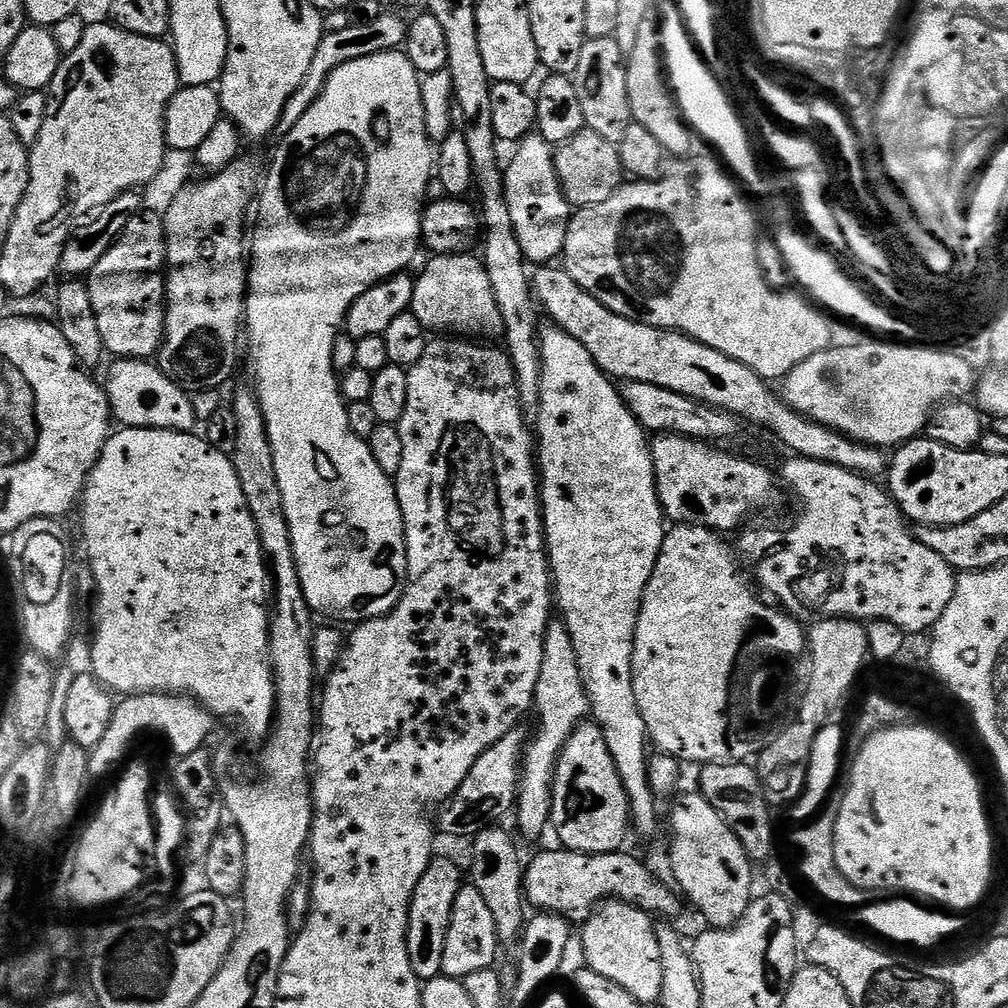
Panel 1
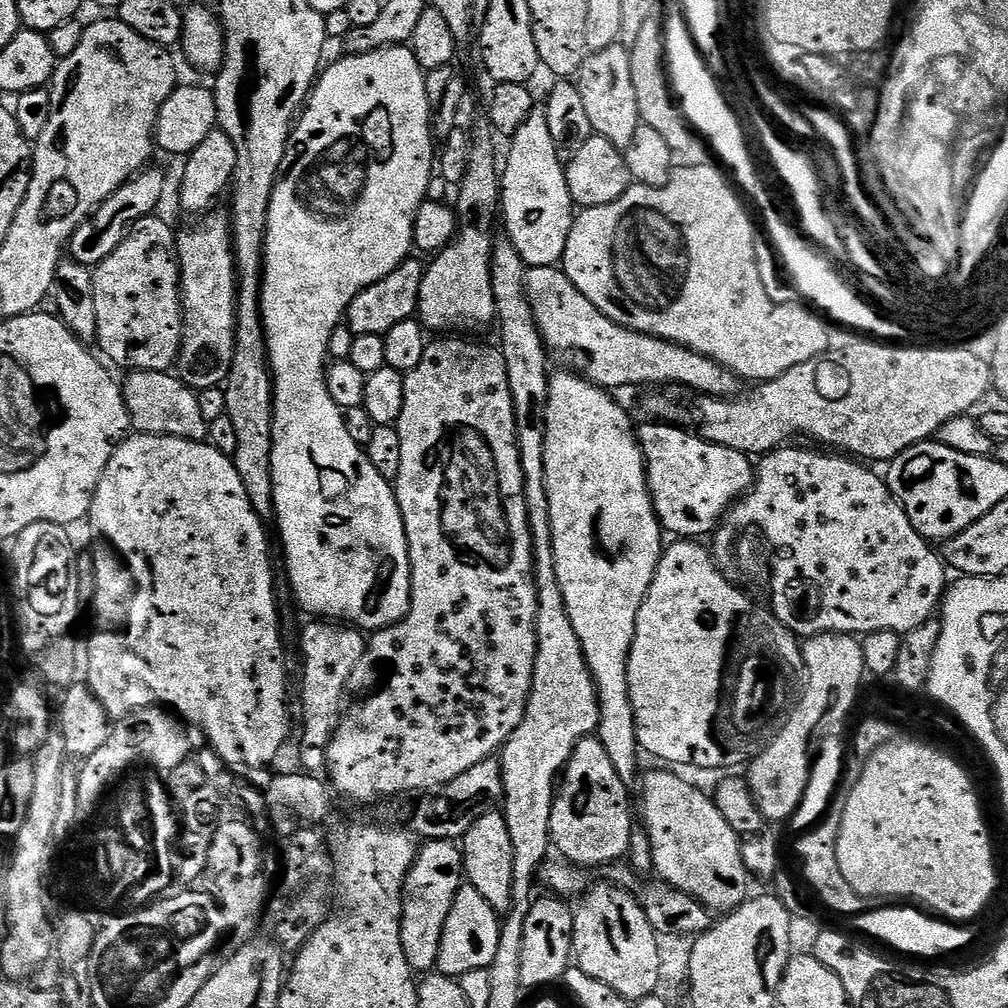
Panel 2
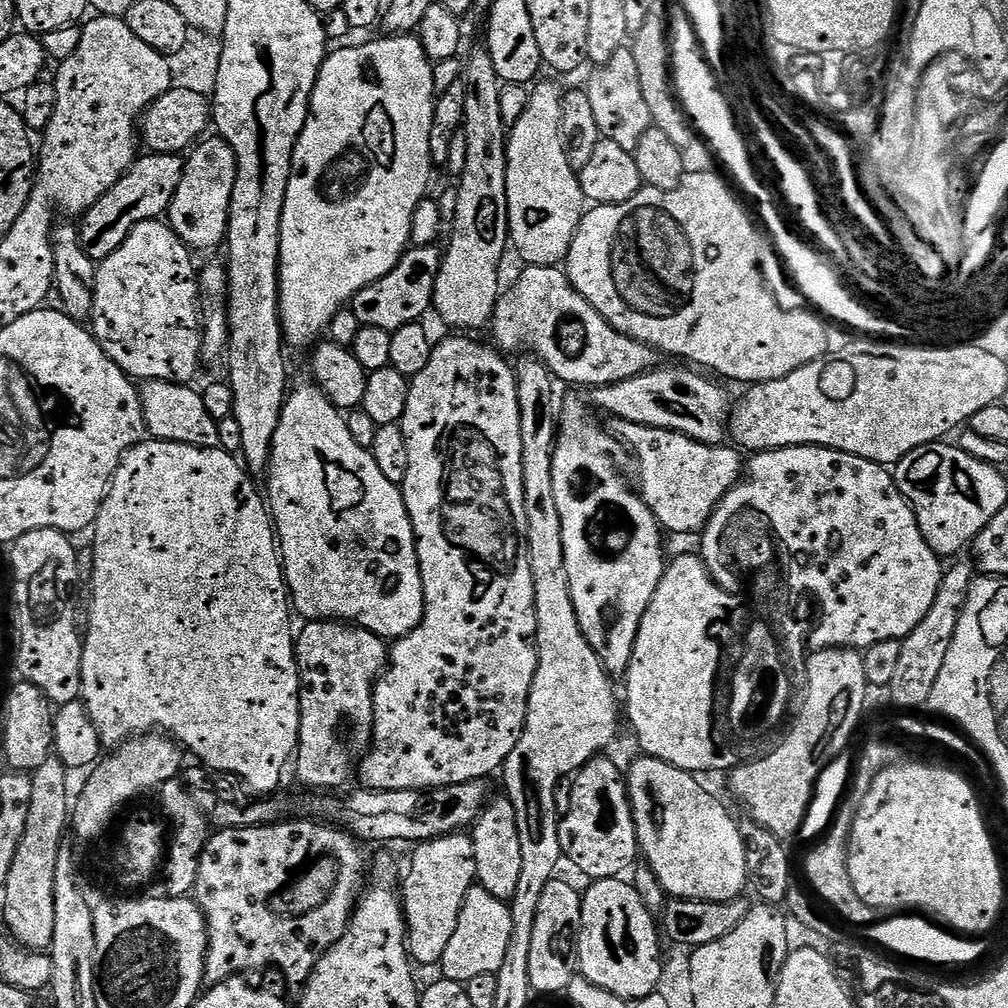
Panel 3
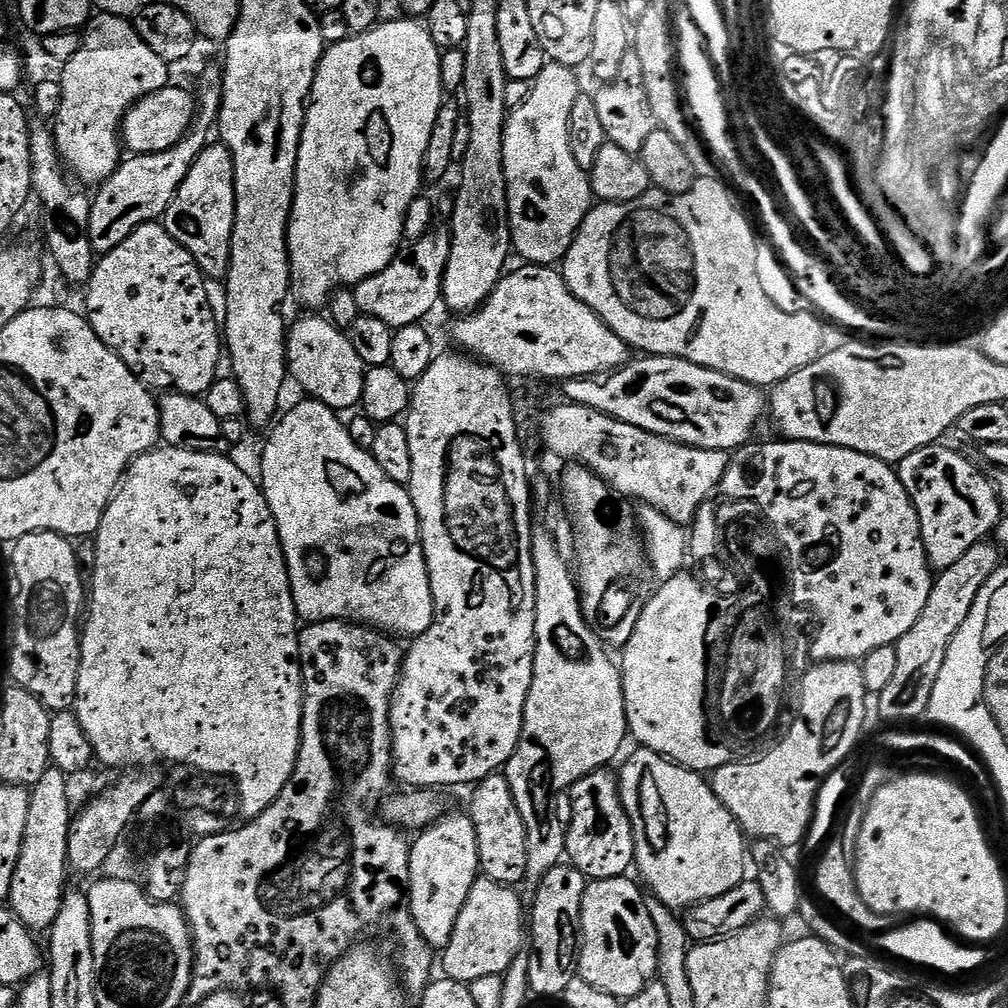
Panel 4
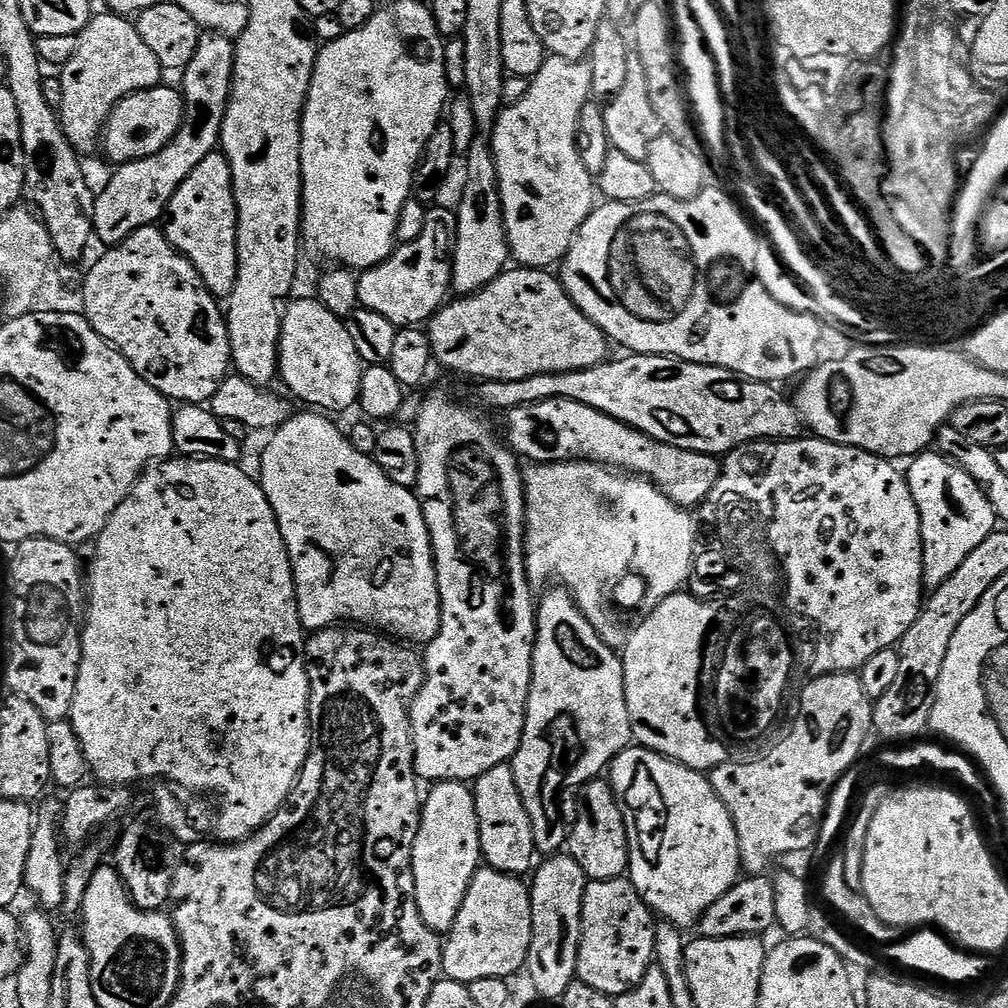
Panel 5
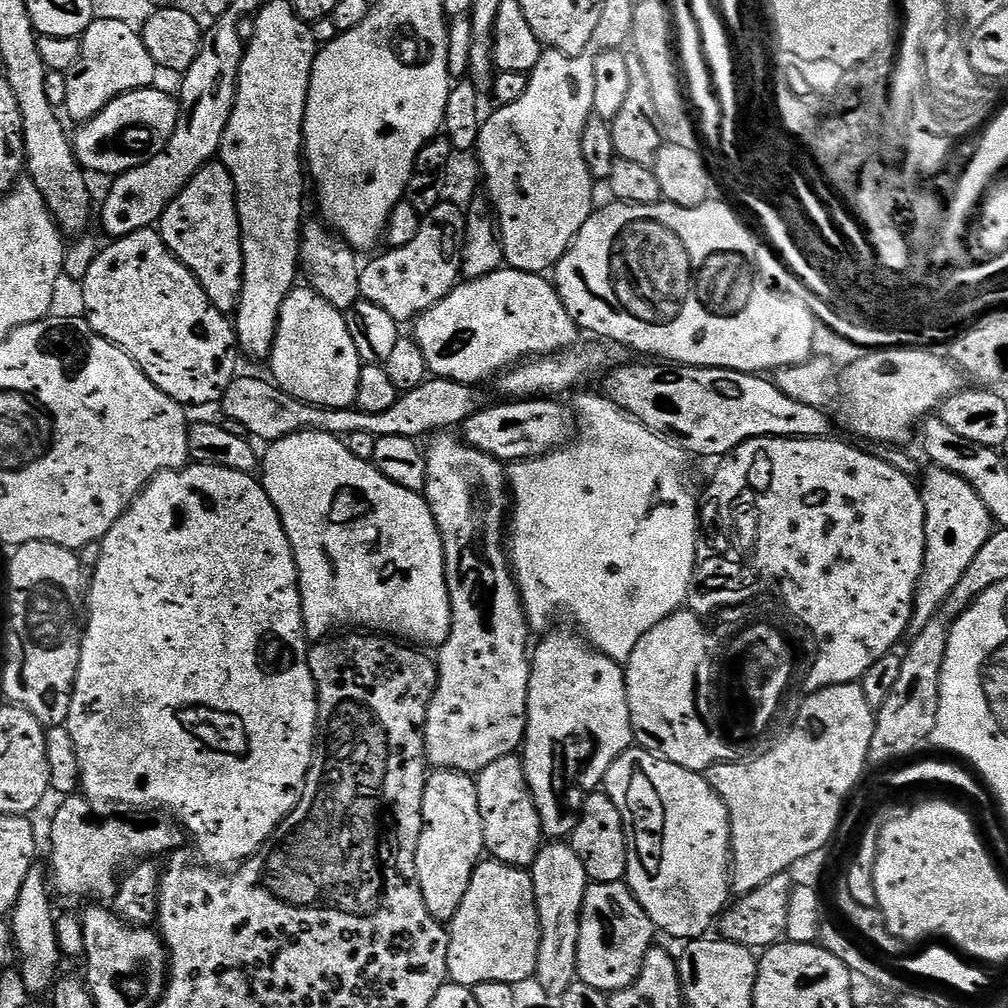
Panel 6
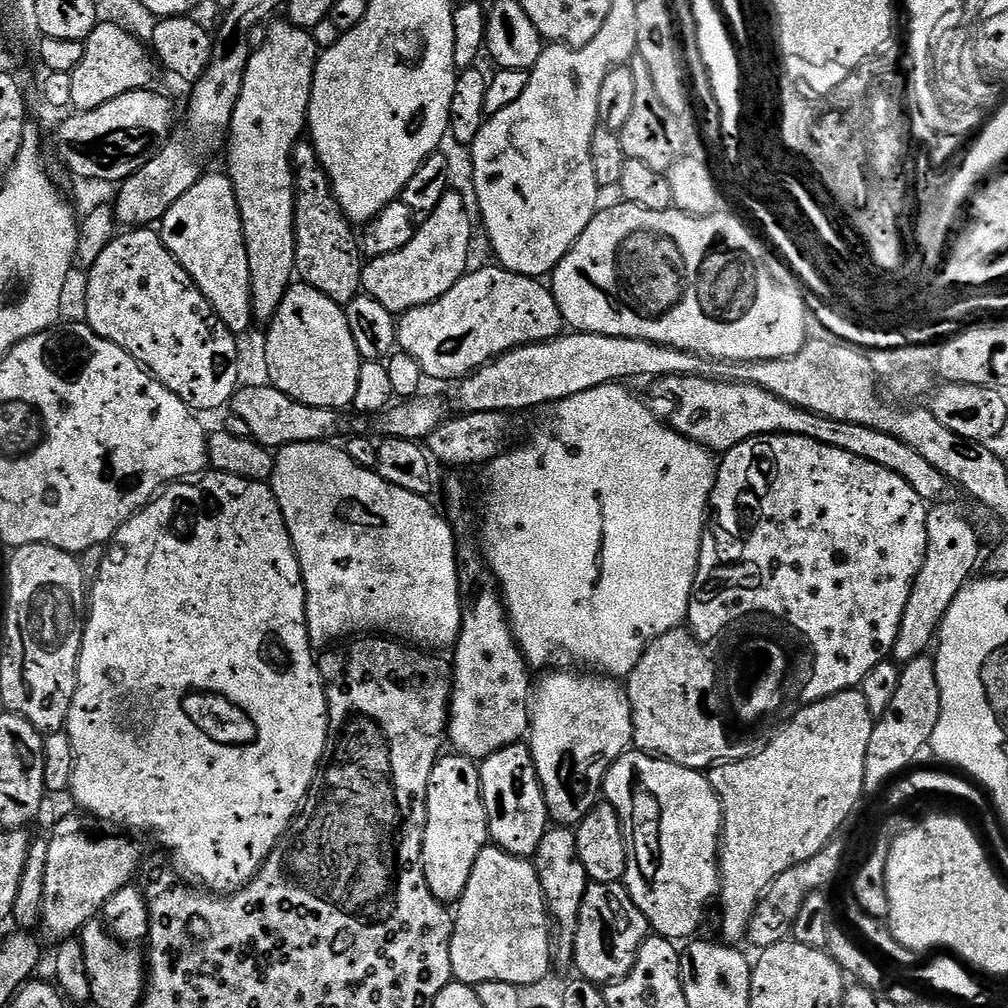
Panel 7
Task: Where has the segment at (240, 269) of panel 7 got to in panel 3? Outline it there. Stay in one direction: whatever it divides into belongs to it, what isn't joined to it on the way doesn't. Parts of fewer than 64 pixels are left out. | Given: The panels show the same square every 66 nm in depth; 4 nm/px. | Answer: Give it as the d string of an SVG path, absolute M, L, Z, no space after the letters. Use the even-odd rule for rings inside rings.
M212 134L201 139L187 153L184 173L178 182L174 198L168 204L166 220L177 238L187 244L189 249L216 248L225 243L235 181L236 155L232 147L225 140L221 140L219 135Z

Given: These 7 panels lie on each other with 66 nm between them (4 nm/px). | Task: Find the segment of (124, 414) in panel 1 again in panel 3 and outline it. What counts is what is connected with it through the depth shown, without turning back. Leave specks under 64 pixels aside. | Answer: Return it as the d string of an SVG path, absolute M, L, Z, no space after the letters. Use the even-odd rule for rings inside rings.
M145 380L139 385L138 393L149 437L199 448L220 447L217 420L206 414L206 402L197 389L195 392L188 384L175 384L169 380Z

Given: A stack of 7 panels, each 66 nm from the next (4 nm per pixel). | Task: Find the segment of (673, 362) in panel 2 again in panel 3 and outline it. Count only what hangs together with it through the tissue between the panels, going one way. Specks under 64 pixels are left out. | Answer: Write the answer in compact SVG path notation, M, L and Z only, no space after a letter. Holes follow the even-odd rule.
M537 264L523 270L516 285L497 300L496 311L492 313L491 339L501 353L523 350L539 358L557 381L588 384L589 389L622 382L657 367L656 349L610 326L610 322L606 322L606 318L602 318L602 314L598 314L598 310L594 310L594 306L569 284L567 271Z

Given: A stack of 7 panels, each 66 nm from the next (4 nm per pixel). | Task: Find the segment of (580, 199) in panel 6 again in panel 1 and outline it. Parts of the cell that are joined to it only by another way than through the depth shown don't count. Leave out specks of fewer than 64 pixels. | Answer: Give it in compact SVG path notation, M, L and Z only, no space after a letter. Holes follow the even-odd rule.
M538 134L521 140L512 161L506 164L504 173L504 197L510 206L510 219L514 222L514 234L518 234L518 246L522 246L525 260L536 266L544 266L561 255L566 242L566 230L570 219L570 205L560 188L556 173L553 145Z

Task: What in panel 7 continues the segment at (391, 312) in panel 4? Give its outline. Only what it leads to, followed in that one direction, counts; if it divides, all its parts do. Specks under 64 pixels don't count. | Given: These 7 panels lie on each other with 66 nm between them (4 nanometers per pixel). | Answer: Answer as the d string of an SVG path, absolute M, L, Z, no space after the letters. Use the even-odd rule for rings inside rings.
M449 190L442 202L438 202L438 210L417 227L414 238L410 238L402 250L371 257L364 264L363 291L382 302L393 314L403 314L442 298L442 294L449 292L469 271L472 220L473 213L468 212L462 197Z

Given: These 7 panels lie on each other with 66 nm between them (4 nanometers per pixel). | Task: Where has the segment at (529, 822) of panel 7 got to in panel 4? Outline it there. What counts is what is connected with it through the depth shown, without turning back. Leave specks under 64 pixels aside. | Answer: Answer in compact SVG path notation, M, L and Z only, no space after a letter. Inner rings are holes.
M507 775L486 776L471 789L471 792L470 815L478 834L478 858L481 873L487 879L499 884L523 885L524 875L528 869L526 826L522 822L522 814L518 814L518 802L514 802L514 794L510 790Z

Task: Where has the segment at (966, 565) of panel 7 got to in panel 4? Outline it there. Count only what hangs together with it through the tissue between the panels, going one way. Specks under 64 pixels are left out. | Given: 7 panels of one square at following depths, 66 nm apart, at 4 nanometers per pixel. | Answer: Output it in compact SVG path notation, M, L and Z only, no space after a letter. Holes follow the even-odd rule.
M937 442L922 450L914 450L898 465L900 481L918 514L920 537L928 555L928 563L933 569L949 568L966 554L976 544L985 543L995 533L997 524L1002 519L1000 496L996 492L995 483L988 480L963 456L952 448L943 448L943 443Z

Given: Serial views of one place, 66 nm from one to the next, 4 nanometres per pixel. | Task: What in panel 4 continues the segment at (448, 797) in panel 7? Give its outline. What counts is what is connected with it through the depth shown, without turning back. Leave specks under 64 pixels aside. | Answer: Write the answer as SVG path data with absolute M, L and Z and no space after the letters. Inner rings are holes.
M460 812L445 814L439 821L425 828L410 844L406 903L418 934L434 950L443 950L454 934L458 914L470 898L470 890L481 875L478 858L478 834L471 815Z

